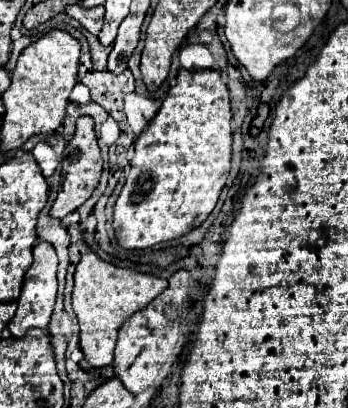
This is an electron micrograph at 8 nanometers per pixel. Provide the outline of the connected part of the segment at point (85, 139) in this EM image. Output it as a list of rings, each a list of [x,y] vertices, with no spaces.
[[[81,116],[77,120],[75,126],[75,134],[71,136],[71,140],[67,142],[65,150],[63,150],[63,160],[61,160],[61,188],[59,194],[49,210],[49,214],[53,218],[63,218],[65,214],[77,210],[95,190],[95,186],[99,184],[99,176],[101,176],[101,154],[99,154],[99,144],[97,144],[97,136],[93,130],[93,118],[91,116]]]

